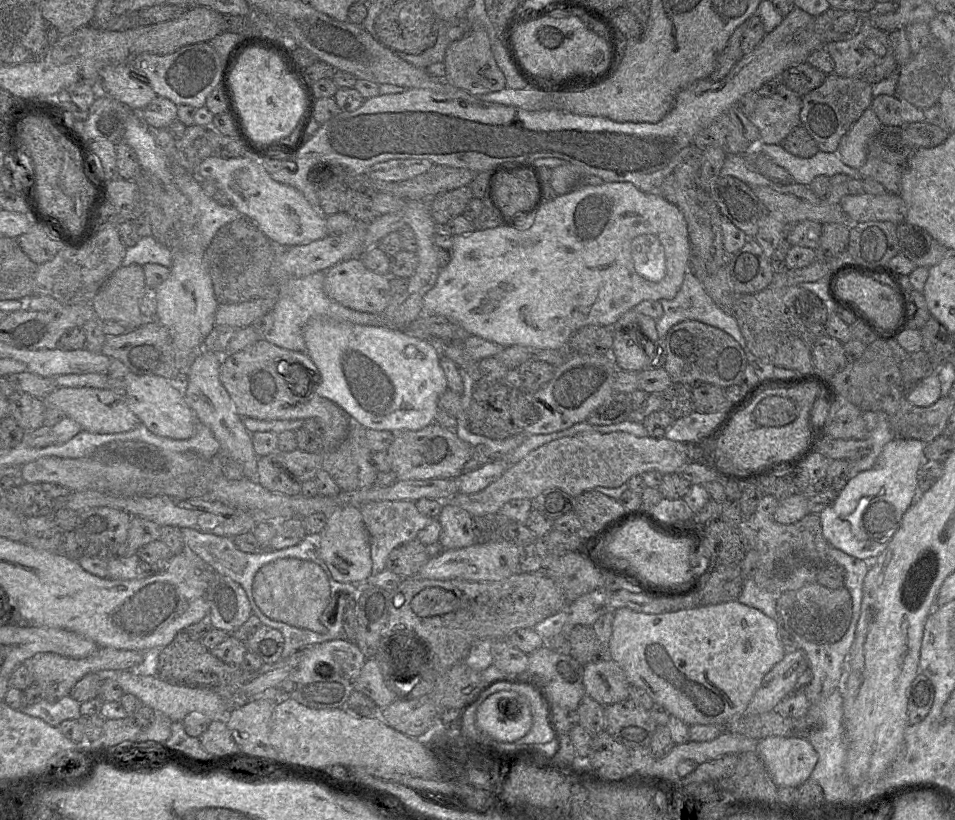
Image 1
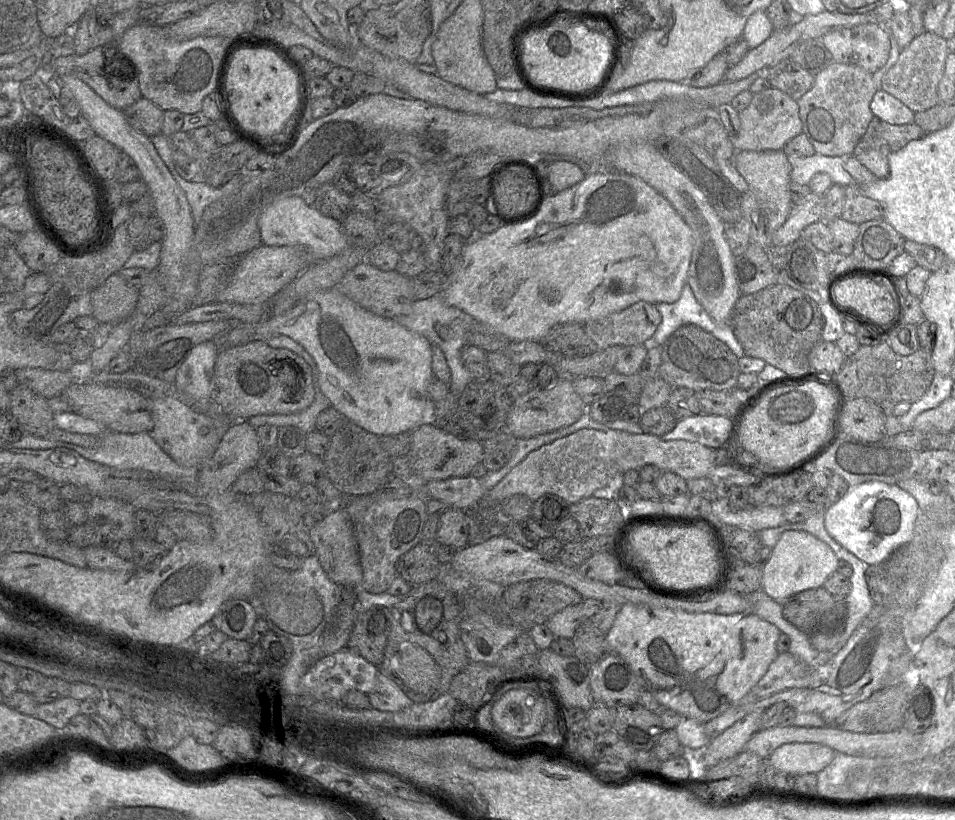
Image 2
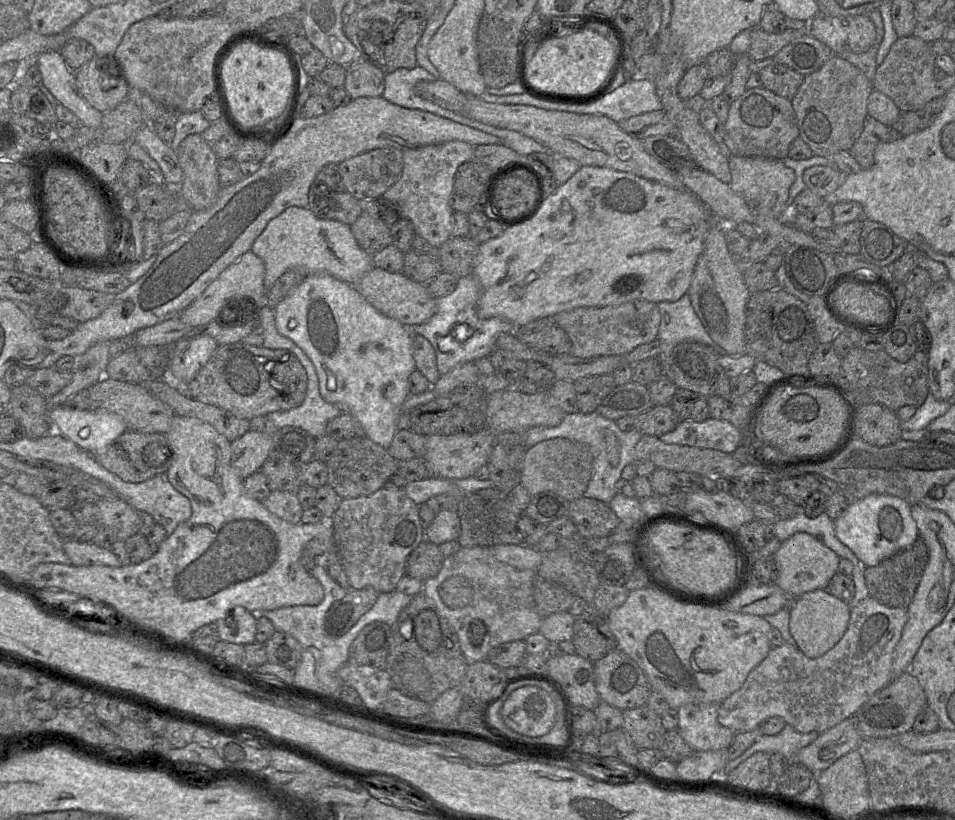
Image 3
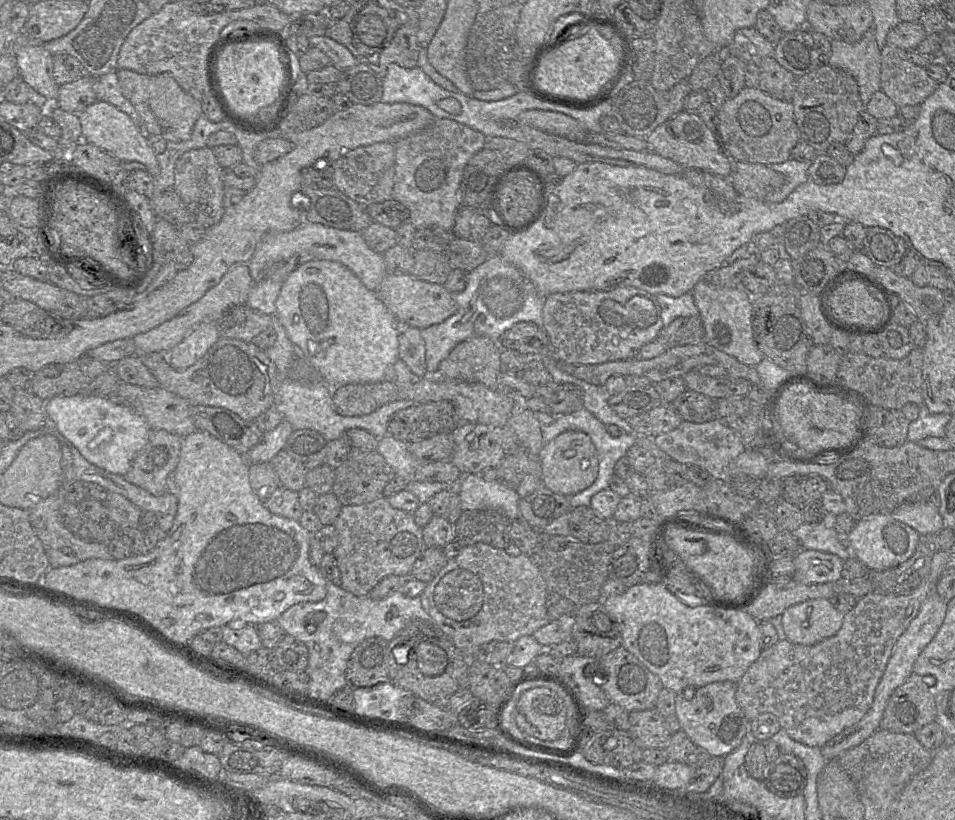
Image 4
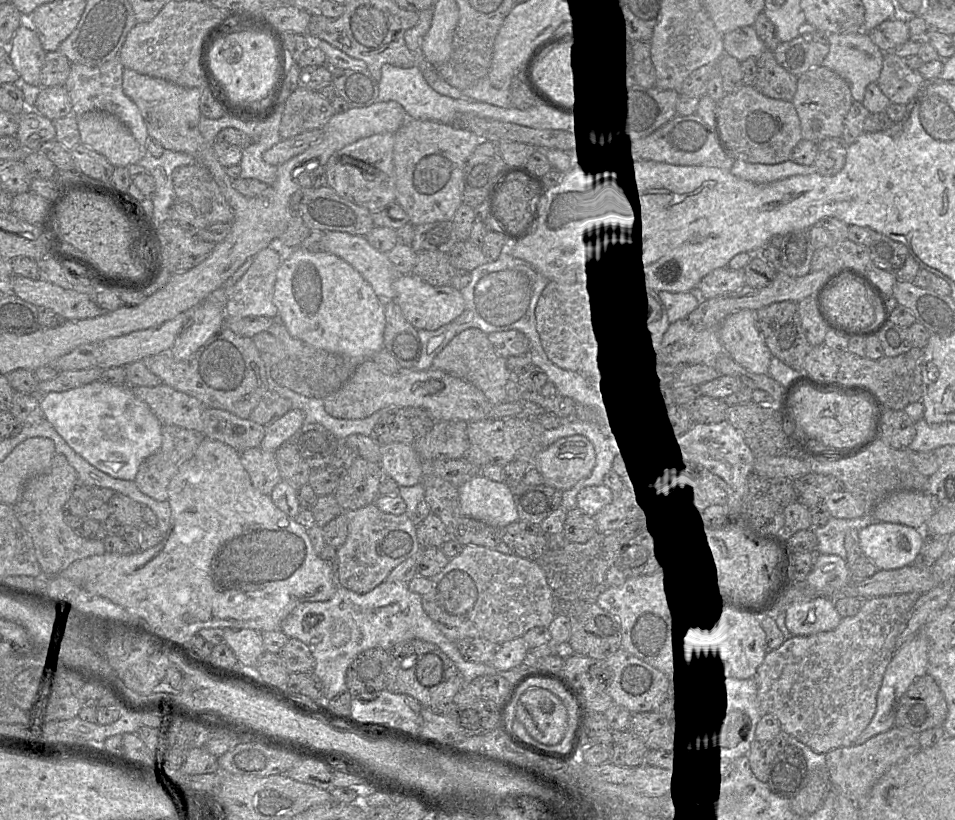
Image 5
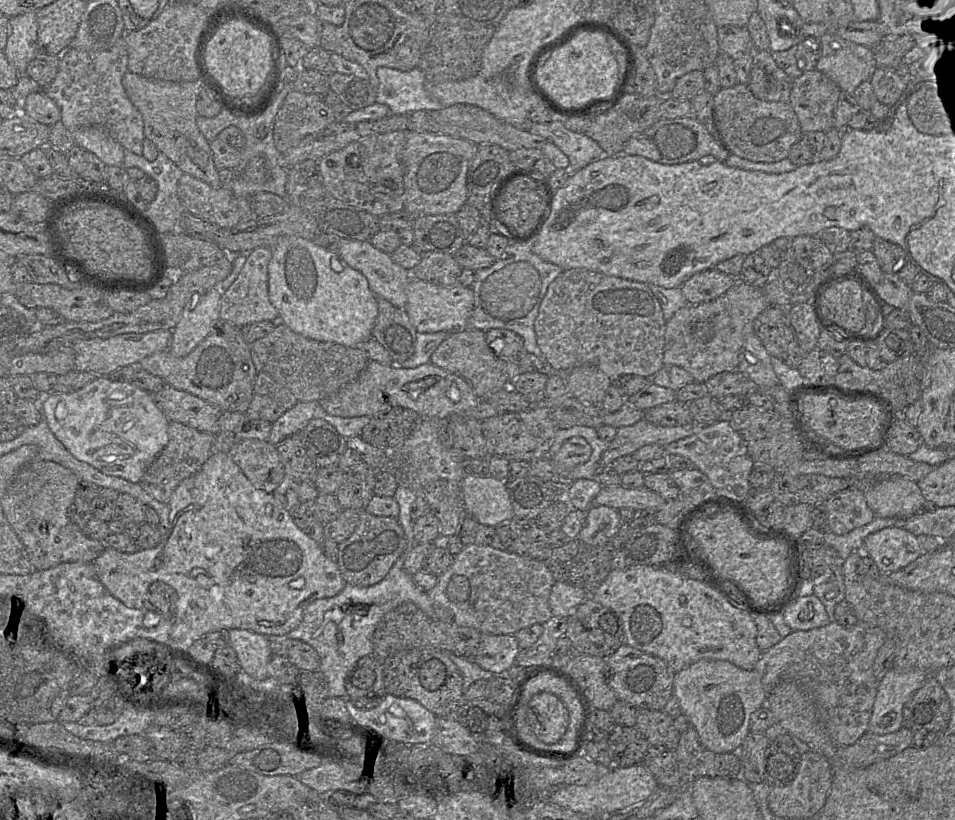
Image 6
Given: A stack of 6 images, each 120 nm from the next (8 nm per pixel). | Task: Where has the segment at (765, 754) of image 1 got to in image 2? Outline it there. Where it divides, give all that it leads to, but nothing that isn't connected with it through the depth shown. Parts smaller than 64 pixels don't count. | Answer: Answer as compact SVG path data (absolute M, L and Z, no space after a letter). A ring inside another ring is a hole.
M787 743L776 748L766 761L775 771L788 775L816 774L831 763L835 753L821 743Z

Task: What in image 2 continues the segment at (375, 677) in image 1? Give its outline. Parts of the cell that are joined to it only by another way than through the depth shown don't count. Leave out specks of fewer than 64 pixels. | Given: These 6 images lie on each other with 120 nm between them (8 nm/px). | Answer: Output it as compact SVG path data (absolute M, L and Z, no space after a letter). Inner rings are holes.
M380 671L376 686L368 696L372 707L389 713L400 711L413 703L398 684Z

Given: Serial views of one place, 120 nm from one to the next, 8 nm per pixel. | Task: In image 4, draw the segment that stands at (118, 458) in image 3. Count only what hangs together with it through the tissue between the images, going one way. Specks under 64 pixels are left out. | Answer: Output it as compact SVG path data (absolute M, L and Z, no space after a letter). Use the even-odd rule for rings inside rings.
M150 429L147 444L136 454L123 477L154 496L163 495L167 477L179 462L181 445L182 437Z

